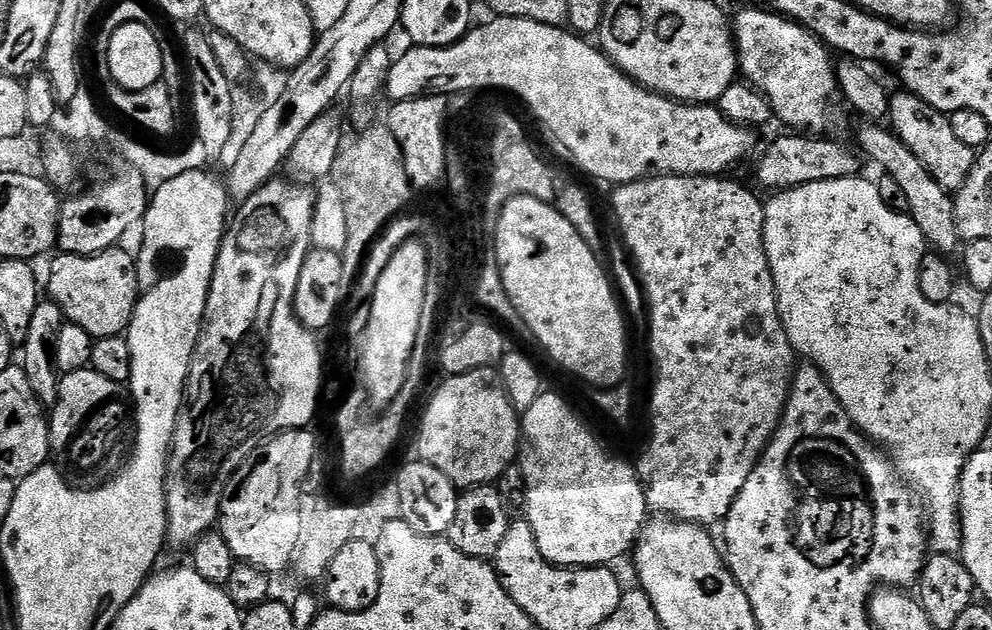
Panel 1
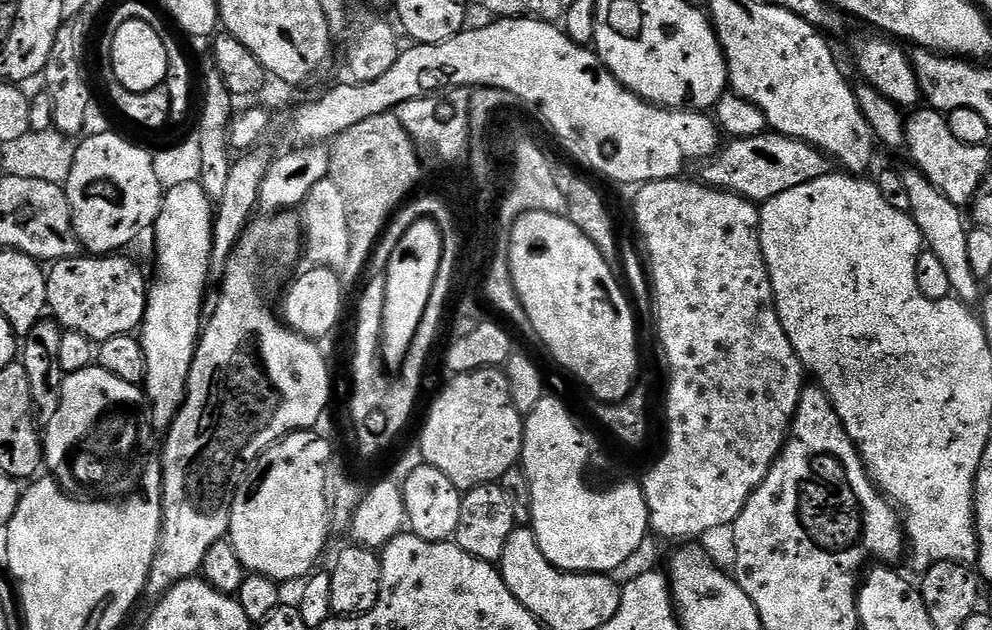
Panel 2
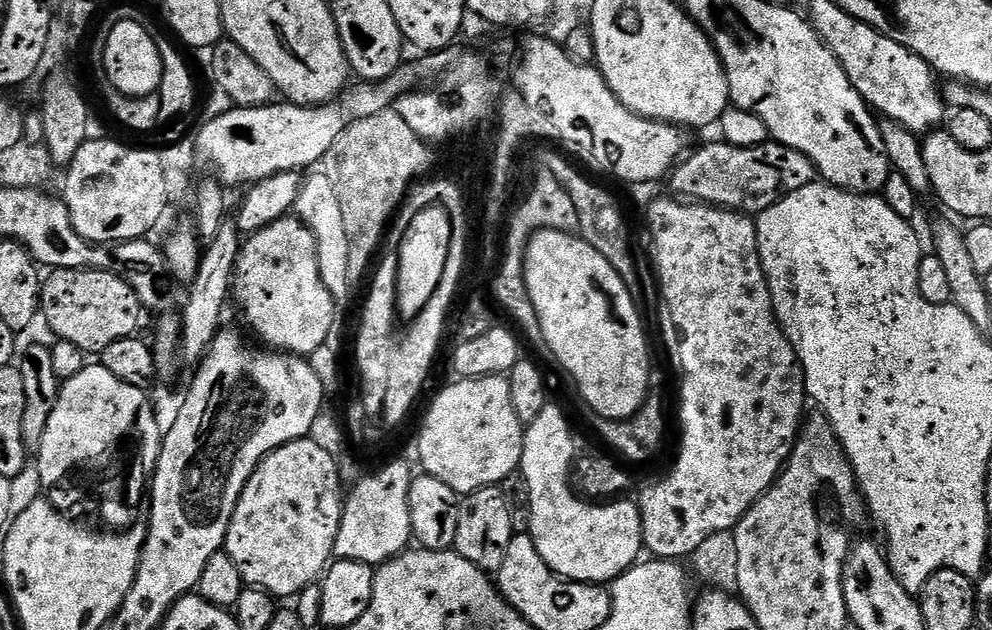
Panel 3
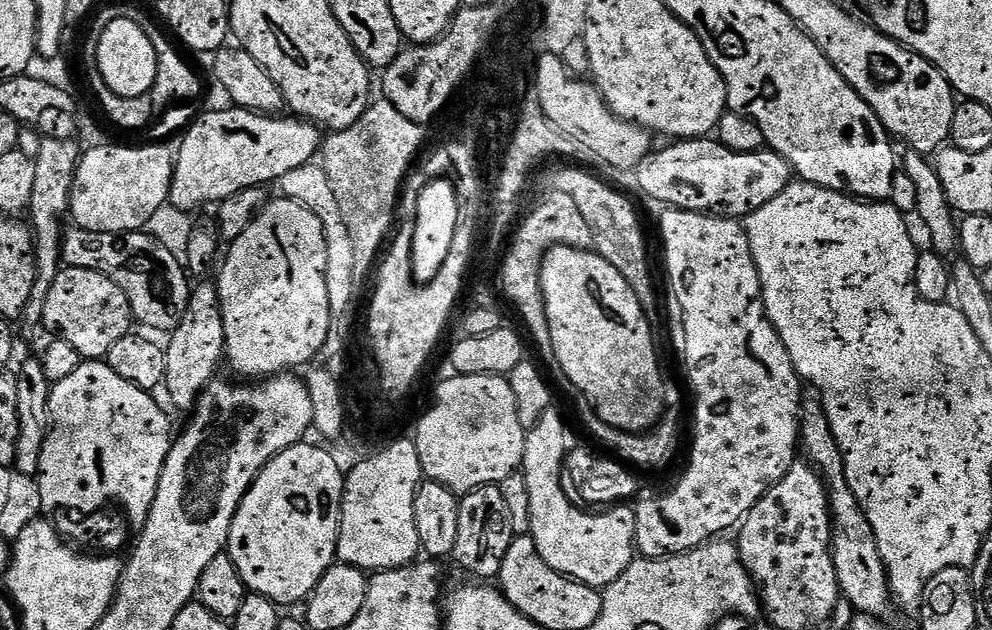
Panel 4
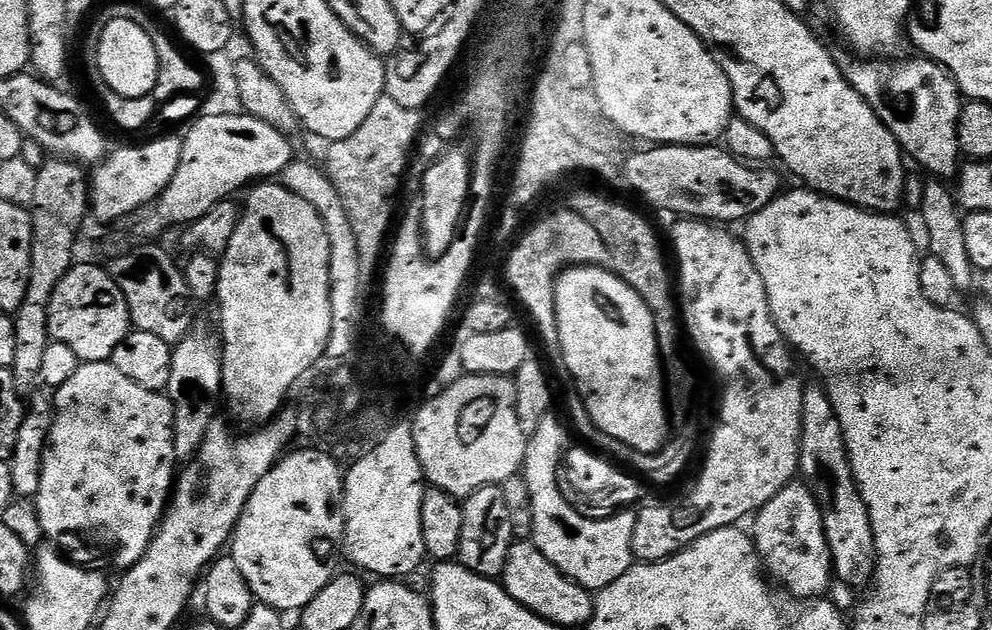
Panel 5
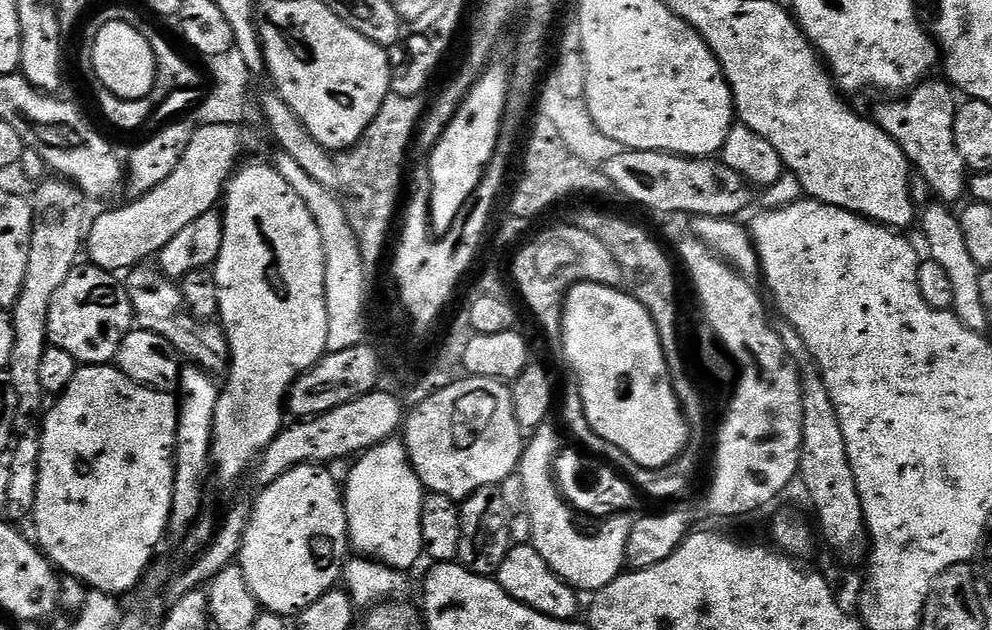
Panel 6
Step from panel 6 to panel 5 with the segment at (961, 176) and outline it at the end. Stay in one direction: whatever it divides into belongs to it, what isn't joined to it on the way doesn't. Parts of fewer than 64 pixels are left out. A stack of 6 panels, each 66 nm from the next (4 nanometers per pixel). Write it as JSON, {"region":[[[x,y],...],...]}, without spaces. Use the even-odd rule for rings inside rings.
{"region":[[[843,51],[835,53],[837,66],[850,86],[858,90],[874,114],[878,114],[890,134],[894,134],[907,159],[921,164],[929,177],[955,177],[958,172],[956,159],[962,156],[956,129],[960,121],[962,93],[947,70],[927,58],[857,58],[851,51]]]}

